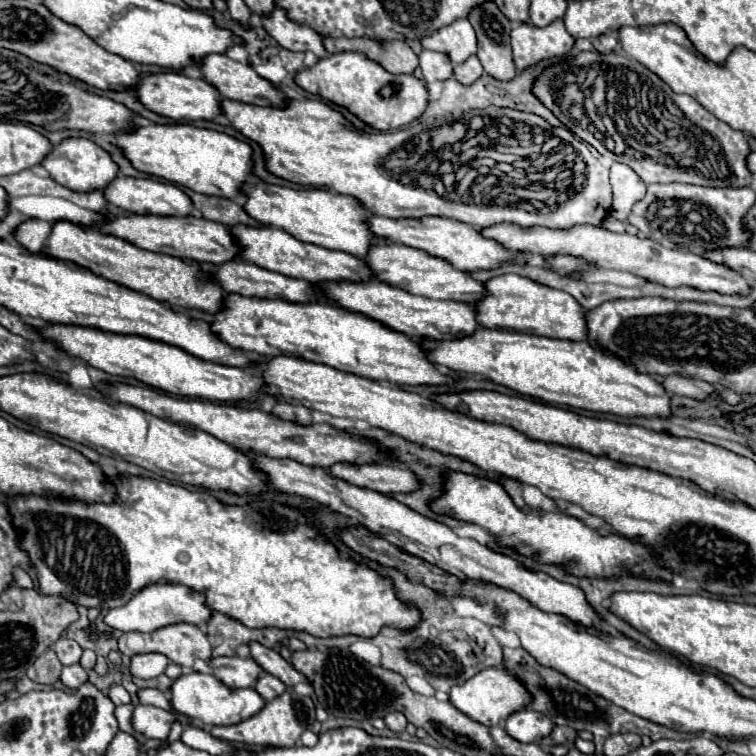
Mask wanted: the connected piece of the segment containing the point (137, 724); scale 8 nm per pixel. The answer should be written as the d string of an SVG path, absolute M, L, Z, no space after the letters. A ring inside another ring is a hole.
M137 705L131 715L131 725L139 735L159 741L167 739L173 721L175 721L173 713L153 705Z

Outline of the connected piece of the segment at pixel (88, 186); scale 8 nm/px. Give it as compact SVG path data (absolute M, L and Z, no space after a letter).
M65 139L63 143L55 145L53 153L45 157L43 167L51 173L51 177L57 183L73 191L83 191L83 193L103 191L119 175L119 165L111 159L111 155L89 139Z

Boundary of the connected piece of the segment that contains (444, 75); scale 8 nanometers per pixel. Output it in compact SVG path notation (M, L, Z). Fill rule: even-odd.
M423 49L419 53L419 67L425 81L445 81L453 75L453 63L445 53Z

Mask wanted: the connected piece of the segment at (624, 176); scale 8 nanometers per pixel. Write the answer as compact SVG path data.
M623 163L611 165L611 187L613 187L613 217L625 221L633 203L645 197L645 181Z

